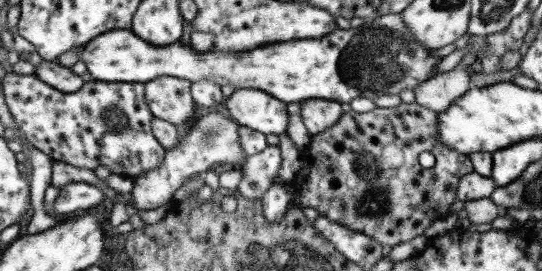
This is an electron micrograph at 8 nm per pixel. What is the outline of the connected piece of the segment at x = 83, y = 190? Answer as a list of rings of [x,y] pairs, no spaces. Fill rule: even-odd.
[[[68,182],[59,187],[51,212],[71,213],[71,211],[87,210],[100,204],[105,197],[101,191],[86,182]]]

